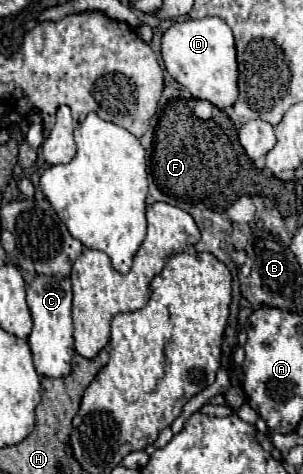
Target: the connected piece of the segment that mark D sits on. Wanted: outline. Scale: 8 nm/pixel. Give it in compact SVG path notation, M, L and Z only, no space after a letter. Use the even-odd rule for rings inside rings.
M220 18L178 20L162 36L162 58L168 74L192 92L198 100L208 100L220 110L232 108L238 96L238 64L230 26Z

